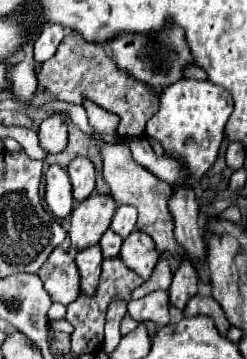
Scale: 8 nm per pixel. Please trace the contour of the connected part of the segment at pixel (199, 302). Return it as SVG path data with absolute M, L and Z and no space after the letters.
M196 294L194 298L190 298L190 302L186 304L186 308L184 308L184 316L188 318L192 318L192 316L210 316L214 322L216 322L216 328L218 328L218 332L222 334L222 336L226 336L226 332L228 332L228 328L230 328L230 322L226 320L226 316L224 316L224 312L222 312L222 308L220 308L220 304L212 298L212 296L200 296L200 294Z

